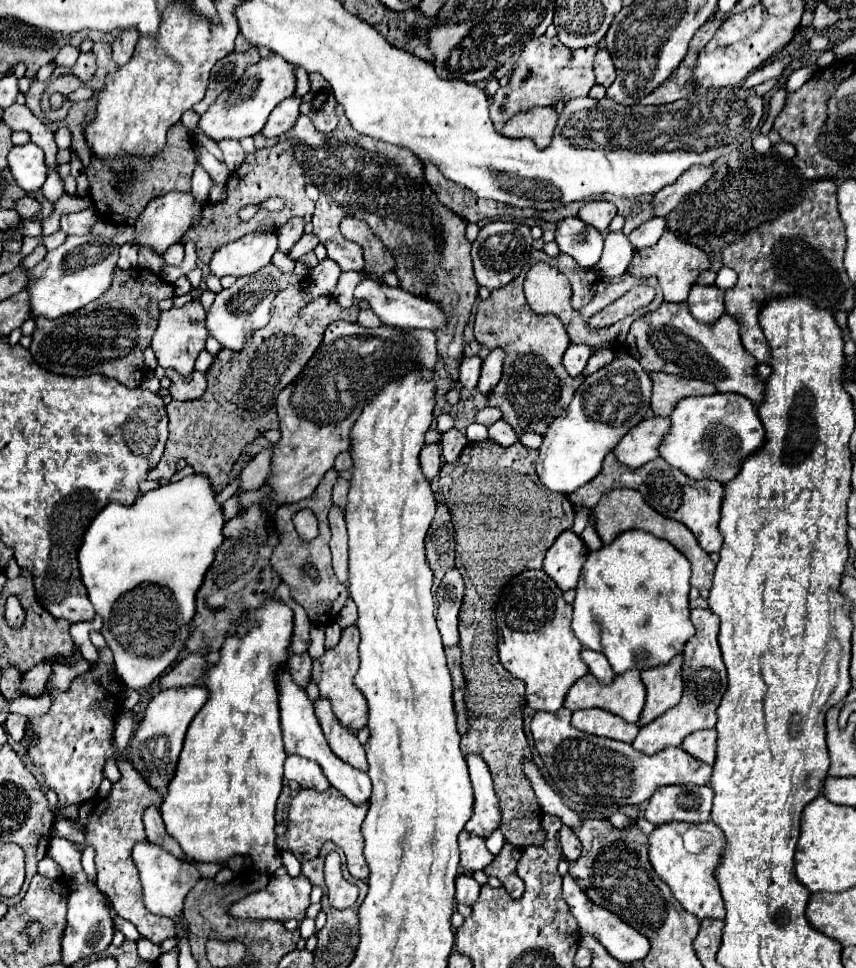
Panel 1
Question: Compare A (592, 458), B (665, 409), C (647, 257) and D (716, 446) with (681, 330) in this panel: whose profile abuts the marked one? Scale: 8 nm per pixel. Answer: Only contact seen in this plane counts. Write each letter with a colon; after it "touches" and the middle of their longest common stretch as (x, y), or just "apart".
A: touches (641, 365)
B: touches (687, 377)
C: touches (674, 302)
D: touches (741, 395)

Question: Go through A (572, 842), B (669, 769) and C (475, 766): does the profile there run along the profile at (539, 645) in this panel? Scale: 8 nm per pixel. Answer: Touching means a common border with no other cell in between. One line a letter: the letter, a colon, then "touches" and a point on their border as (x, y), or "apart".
A: apart
B: touches (548, 711)
C: apart

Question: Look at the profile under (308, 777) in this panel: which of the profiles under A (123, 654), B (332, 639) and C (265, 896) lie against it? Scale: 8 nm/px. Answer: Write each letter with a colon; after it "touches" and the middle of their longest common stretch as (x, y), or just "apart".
A: apart
B: apart
C: apart

